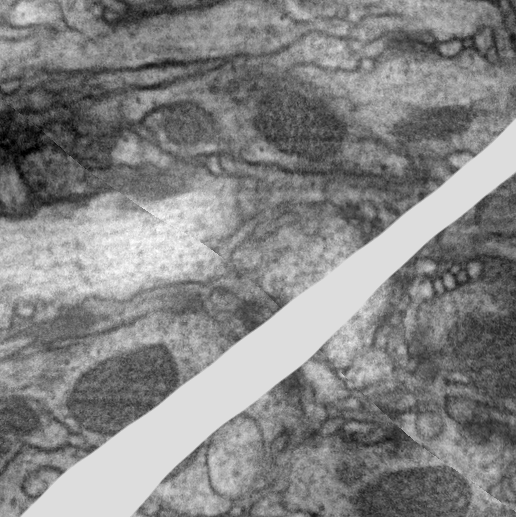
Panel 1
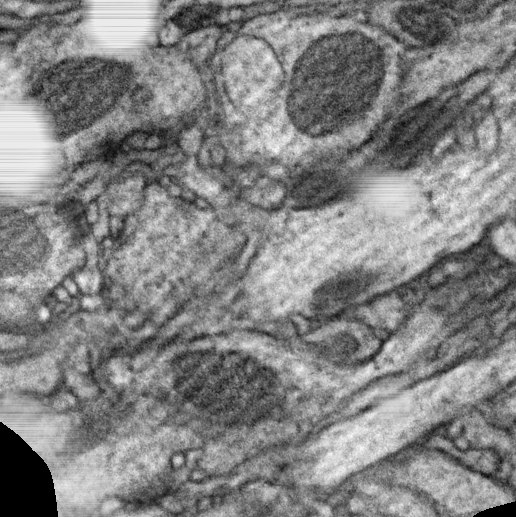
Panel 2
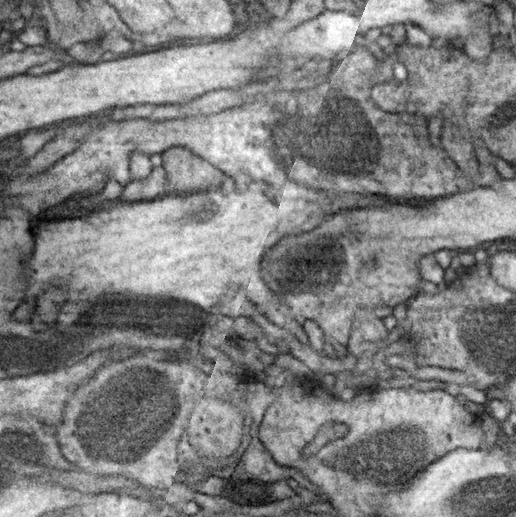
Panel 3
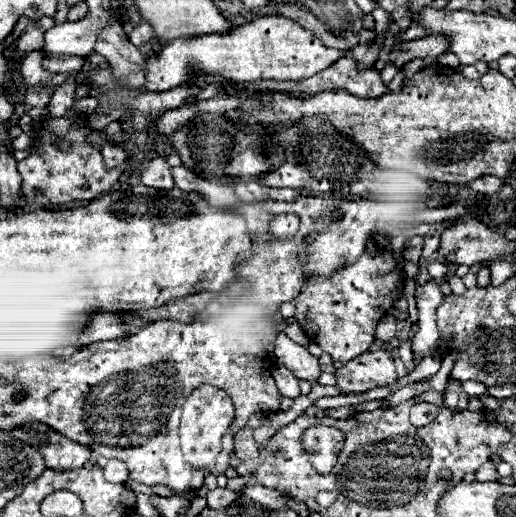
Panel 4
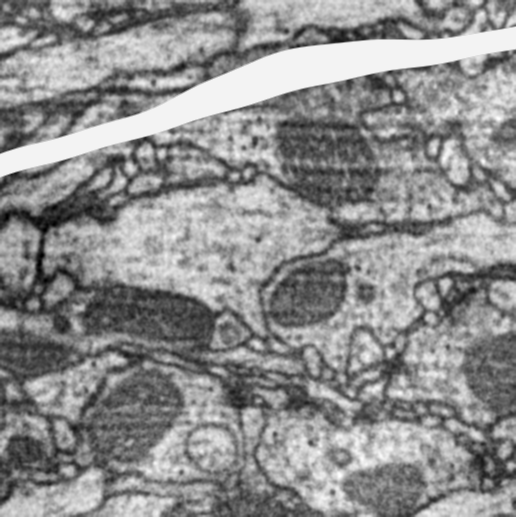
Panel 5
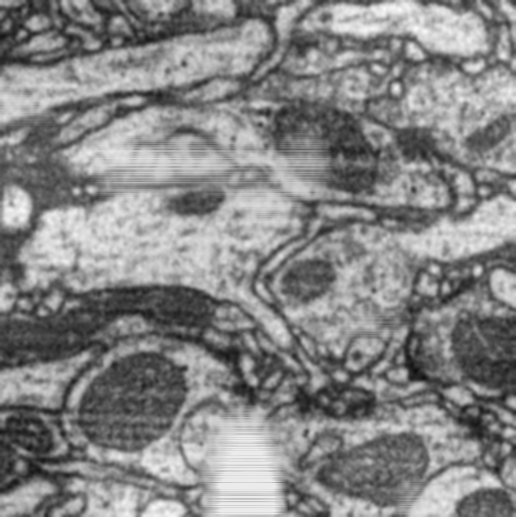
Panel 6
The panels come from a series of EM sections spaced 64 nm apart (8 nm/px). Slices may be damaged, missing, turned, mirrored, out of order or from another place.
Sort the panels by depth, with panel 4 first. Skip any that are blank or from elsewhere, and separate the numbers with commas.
4, 1, 2, 6, 3, 5

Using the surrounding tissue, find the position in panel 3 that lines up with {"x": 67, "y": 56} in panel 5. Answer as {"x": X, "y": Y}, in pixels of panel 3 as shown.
{"x": 65, "y": 82}

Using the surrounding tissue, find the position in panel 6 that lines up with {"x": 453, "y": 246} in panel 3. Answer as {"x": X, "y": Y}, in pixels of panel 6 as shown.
{"x": 448, "y": 259}

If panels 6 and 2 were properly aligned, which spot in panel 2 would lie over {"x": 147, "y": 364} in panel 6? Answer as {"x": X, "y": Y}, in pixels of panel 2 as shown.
{"x": 332, "y": 124}

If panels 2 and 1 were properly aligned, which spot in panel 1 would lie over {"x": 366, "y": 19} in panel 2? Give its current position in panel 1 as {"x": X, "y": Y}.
{"x": 69, "y": 436}

